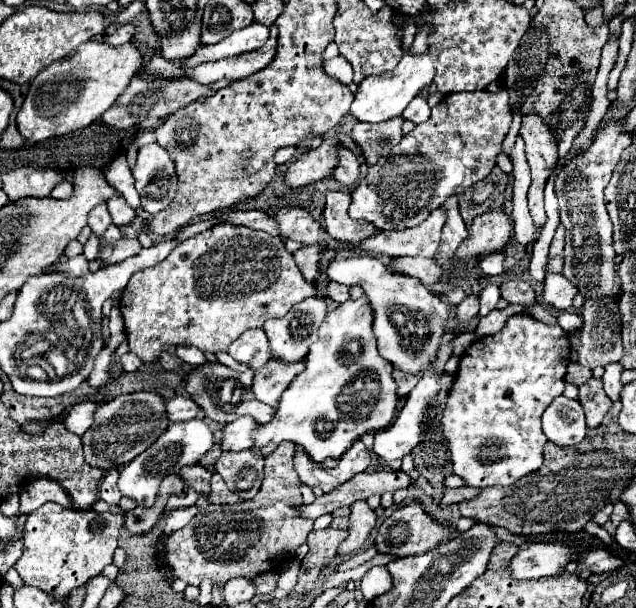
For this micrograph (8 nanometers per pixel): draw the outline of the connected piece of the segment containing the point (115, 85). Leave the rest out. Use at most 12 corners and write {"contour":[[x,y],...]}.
{"contour":[[130,41],[44,67],[16,117],[30,141],[88,127],[144,67]]}

